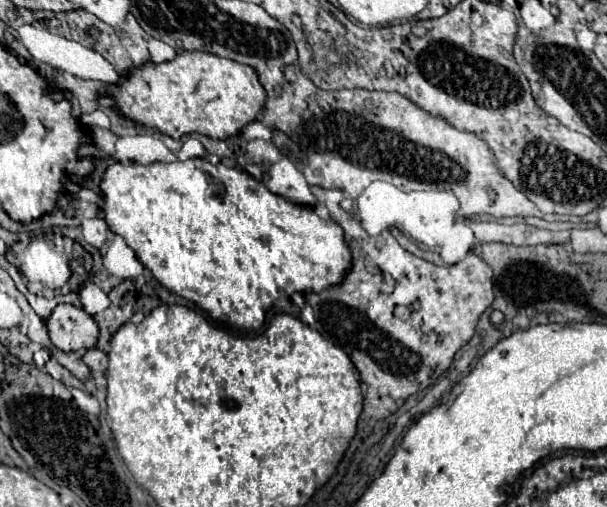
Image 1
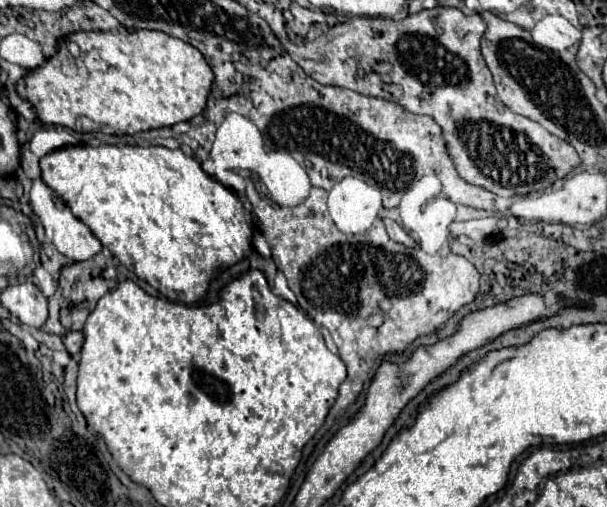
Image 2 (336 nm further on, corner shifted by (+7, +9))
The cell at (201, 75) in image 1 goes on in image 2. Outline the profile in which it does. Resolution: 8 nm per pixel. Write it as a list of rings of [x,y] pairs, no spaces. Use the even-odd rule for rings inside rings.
[[[155,30],[73,32],[69,40],[81,50],[73,72],[65,72],[65,58],[51,56],[43,66],[29,70],[15,82],[17,94],[35,108],[41,122],[59,124],[73,132],[137,134],[189,122],[205,110],[213,72],[203,54],[187,42]],[[89,50],[99,50],[109,64],[107,72],[89,72],[85,68],[83,56]]]

